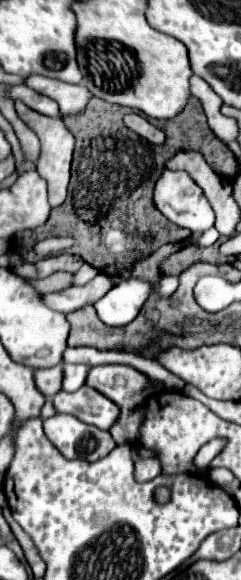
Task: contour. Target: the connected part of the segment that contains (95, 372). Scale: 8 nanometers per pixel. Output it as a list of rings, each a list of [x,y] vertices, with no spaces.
[[[104,364],[104,366],[94,366],[88,372],[88,380],[86,386],[96,388],[100,394],[108,396],[112,402],[116,402],[120,407],[120,416],[118,420],[110,428],[117,445],[133,444],[138,440],[138,428],[142,422],[142,414],[144,414],[146,394],[150,392],[150,378],[140,374],[138,370],[130,368],[130,366],[120,366],[120,364]]]

